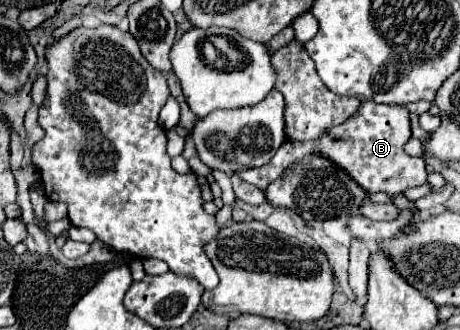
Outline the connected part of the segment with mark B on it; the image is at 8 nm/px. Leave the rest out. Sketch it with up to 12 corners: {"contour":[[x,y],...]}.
{"contour":[[362,102],[316,142],[286,142],[240,176],[260,190],[326,156],[366,194],[426,182],[404,106]]}

